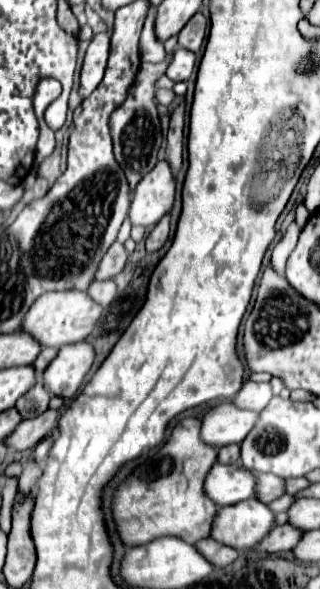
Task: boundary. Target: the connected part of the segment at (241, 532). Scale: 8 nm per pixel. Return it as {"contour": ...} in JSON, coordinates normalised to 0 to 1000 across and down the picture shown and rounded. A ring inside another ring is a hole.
{"contour":[[[806,847],[750,851],[744,857],[694,861],[669,881],[675,919],[706,919],[731,932],[794,932],[863,891],[863,878],[838,857]]]}

